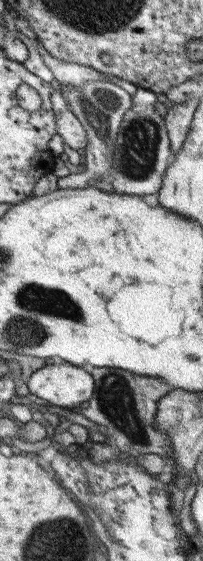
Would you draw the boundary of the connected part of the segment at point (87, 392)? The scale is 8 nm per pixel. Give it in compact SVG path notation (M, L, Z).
M70 363L46 364L32 373L27 386L36 397L62 408L80 406L96 392L91 372Z

